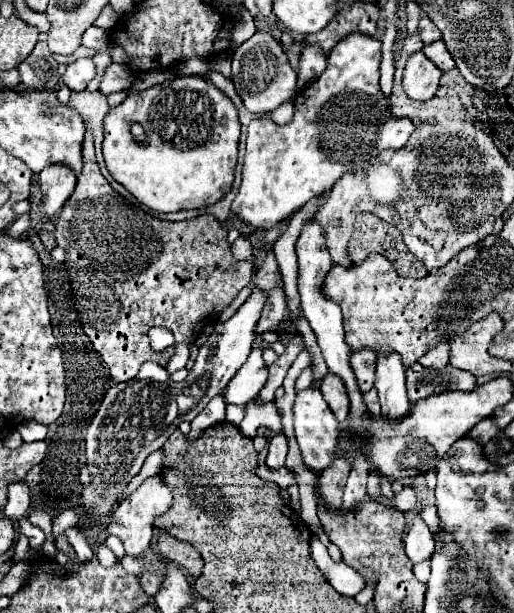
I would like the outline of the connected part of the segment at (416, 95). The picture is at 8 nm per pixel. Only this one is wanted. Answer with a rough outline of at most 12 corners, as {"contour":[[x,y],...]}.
{"contour":[[414,53],[404,67],[404,91],[428,101],[440,87],[442,71]]}

